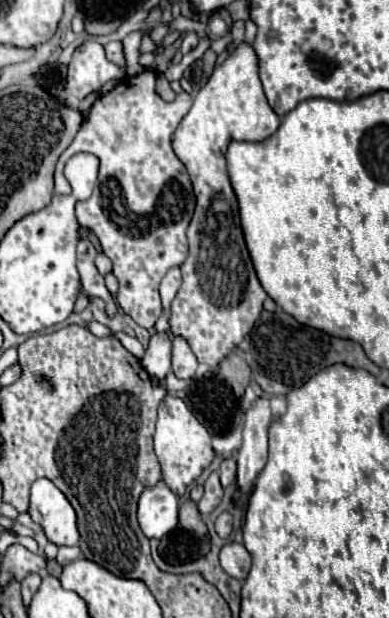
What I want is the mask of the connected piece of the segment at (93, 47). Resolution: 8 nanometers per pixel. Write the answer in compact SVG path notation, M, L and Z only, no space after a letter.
M87 41L75 49L73 59L69 63L67 93L77 99L83 99L103 87L107 81L123 77L125 75L119 71L119 67L105 57L103 45Z

